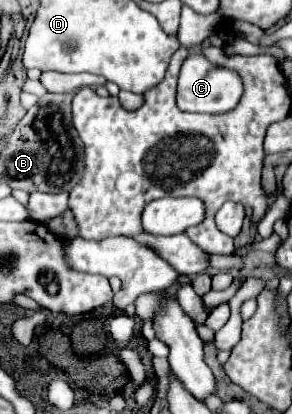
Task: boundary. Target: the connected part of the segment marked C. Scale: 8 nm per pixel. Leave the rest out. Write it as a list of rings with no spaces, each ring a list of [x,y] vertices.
[[[191,53],[183,61],[179,73],[179,85],[177,85],[177,99],[175,99],[181,111],[221,113],[233,109],[239,97],[241,97],[241,79],[235,71],[211,65],[201,53]]]

